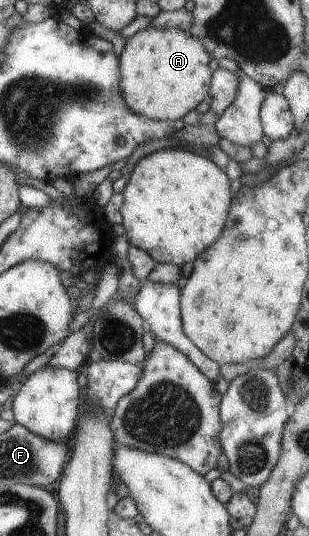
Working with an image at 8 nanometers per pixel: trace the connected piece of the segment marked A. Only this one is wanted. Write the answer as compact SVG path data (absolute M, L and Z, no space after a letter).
M148 26L126 39L118 58L119 92L132 113L153 121L176 121L208 96L209 79L212 75L207 65L210 59L201 41L187 31Z

